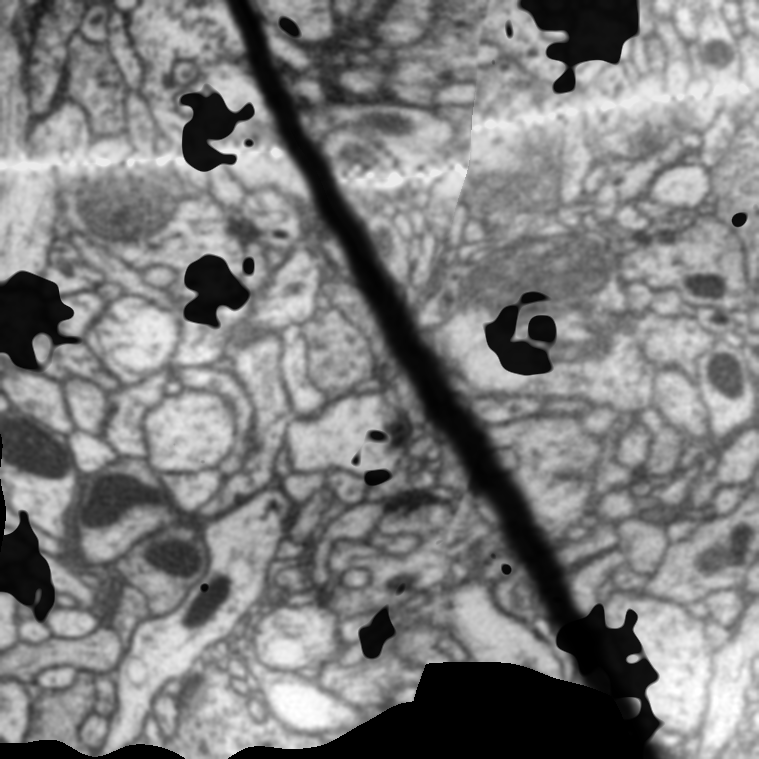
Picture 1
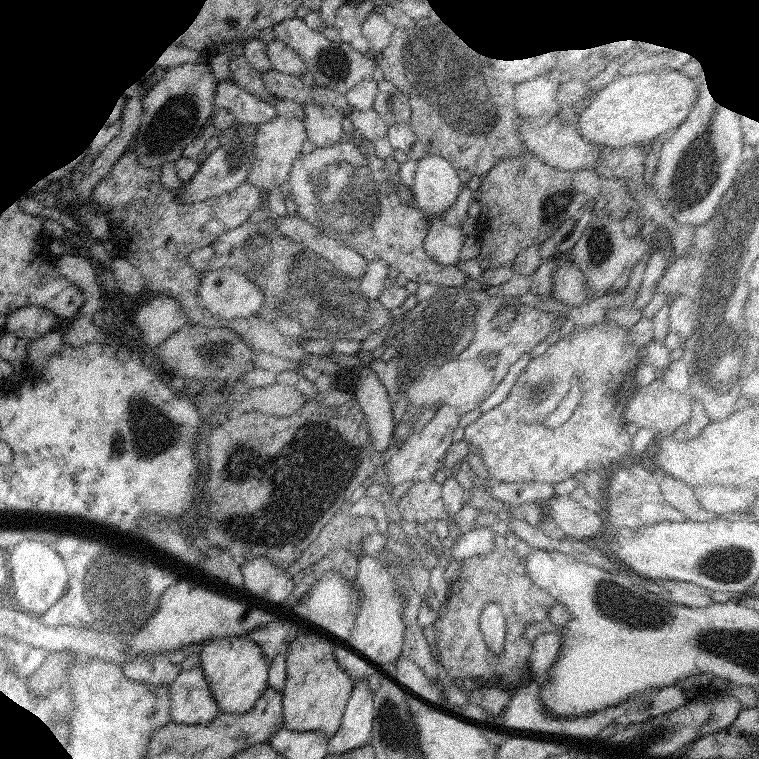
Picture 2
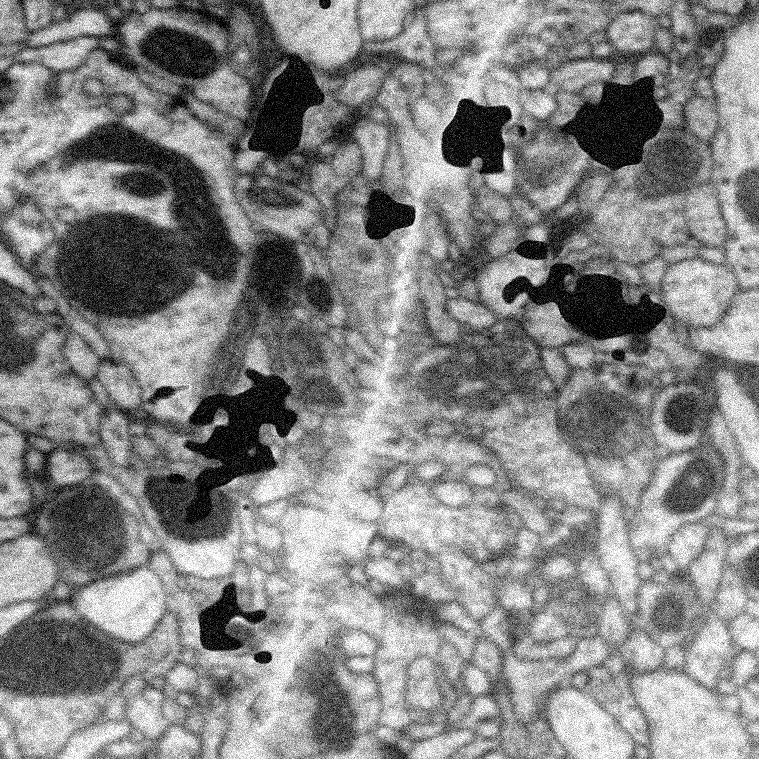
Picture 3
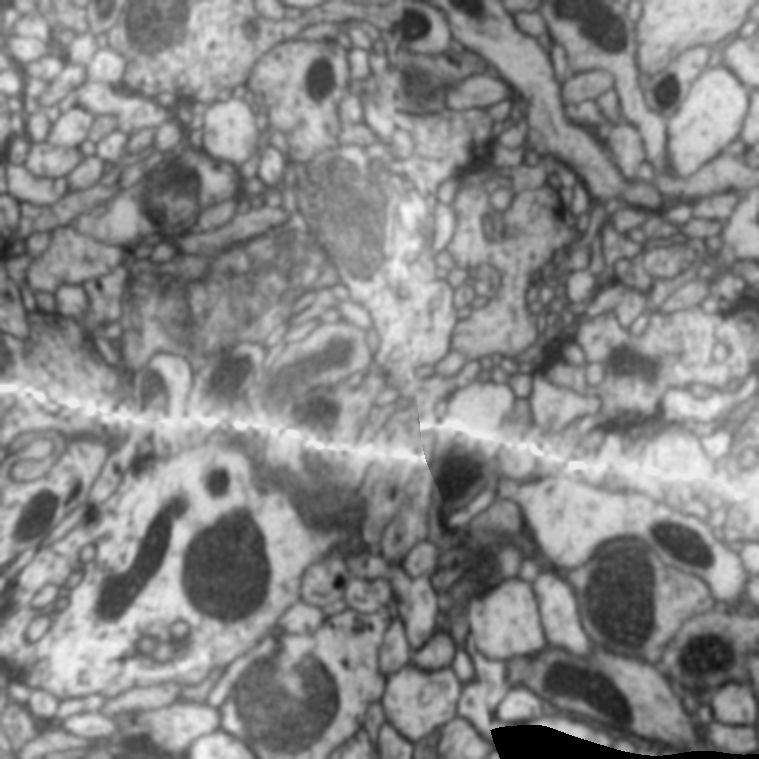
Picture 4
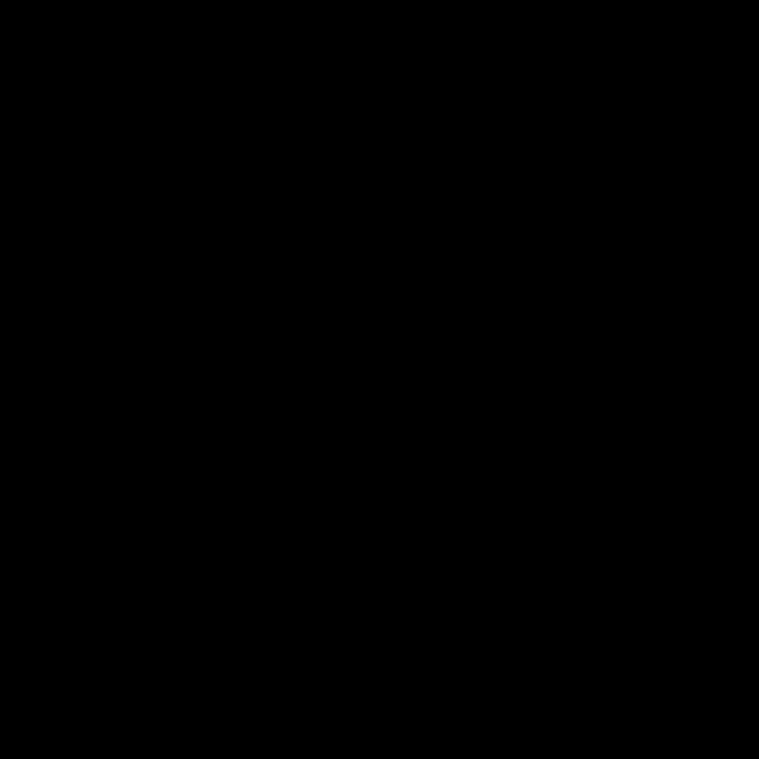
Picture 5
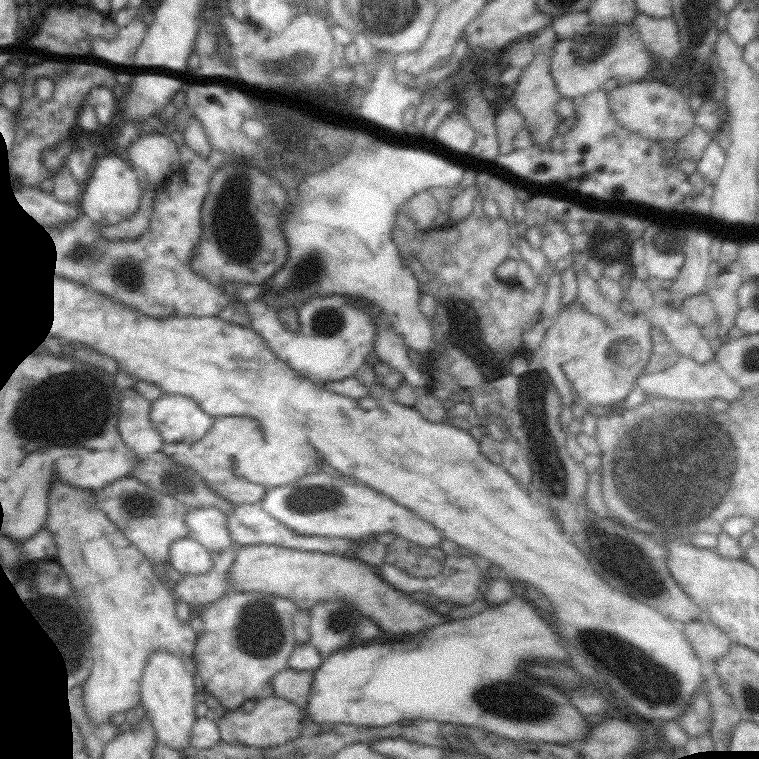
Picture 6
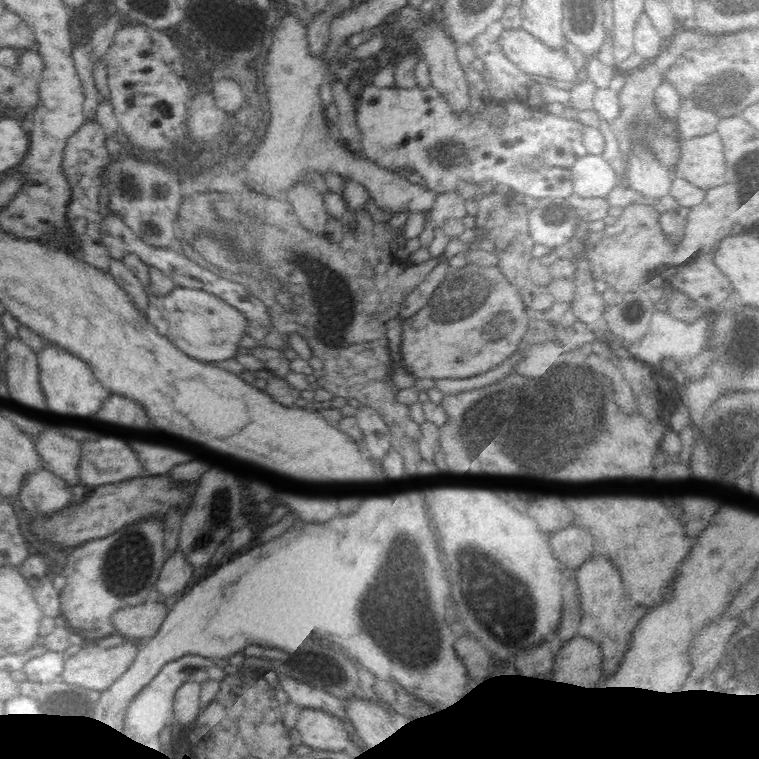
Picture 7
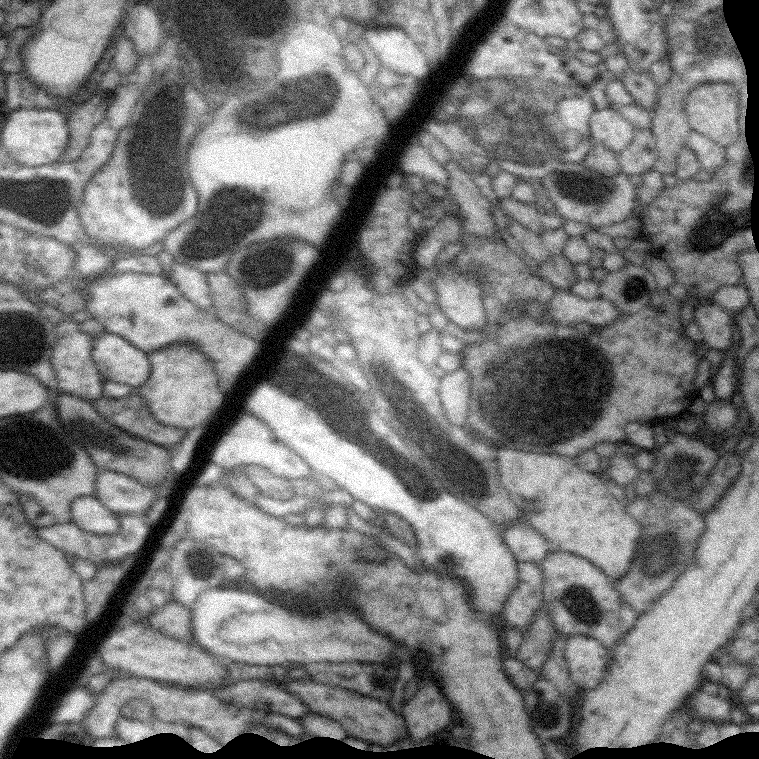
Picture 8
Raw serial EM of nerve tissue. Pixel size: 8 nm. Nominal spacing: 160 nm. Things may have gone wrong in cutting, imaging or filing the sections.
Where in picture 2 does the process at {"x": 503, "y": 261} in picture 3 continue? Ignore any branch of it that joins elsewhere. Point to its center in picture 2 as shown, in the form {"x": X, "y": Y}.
{"x": 436, "y": 184}

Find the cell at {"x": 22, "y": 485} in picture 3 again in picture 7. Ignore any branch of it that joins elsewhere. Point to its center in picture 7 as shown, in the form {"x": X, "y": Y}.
{"x": 67, "y": 386}

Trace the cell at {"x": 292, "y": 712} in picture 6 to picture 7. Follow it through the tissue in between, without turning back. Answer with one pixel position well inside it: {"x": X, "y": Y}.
{"x": 93, "y": 667}

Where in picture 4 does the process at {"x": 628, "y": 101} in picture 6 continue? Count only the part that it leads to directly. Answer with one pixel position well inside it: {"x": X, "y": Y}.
{"x": 74, "y": 257}

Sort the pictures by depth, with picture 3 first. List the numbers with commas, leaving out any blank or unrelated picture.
3, 4, 1, 2, 7, 6, 8

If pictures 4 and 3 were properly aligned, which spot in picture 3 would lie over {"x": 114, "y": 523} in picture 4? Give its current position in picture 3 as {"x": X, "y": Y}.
{"x": 169, "y": 138}

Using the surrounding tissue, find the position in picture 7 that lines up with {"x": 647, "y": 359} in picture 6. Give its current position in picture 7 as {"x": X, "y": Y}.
{"x": 508, "y": 333}

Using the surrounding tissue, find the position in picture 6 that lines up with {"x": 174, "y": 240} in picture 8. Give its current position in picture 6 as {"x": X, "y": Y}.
{"x": 255, "y": 290}

